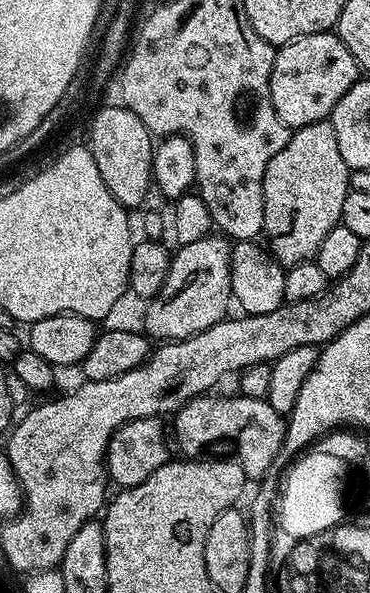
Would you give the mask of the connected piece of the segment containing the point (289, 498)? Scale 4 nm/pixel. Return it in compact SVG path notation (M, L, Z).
M311 449L299 455L285 477L281 497L277 503L283 508L283 523L294 536L300 535L302 539L310 540L315 537L322 528L335 526L344 520L343 497L345 495L345 480L348 472L343 469L343 463L335 457L329 457L322 449Z

